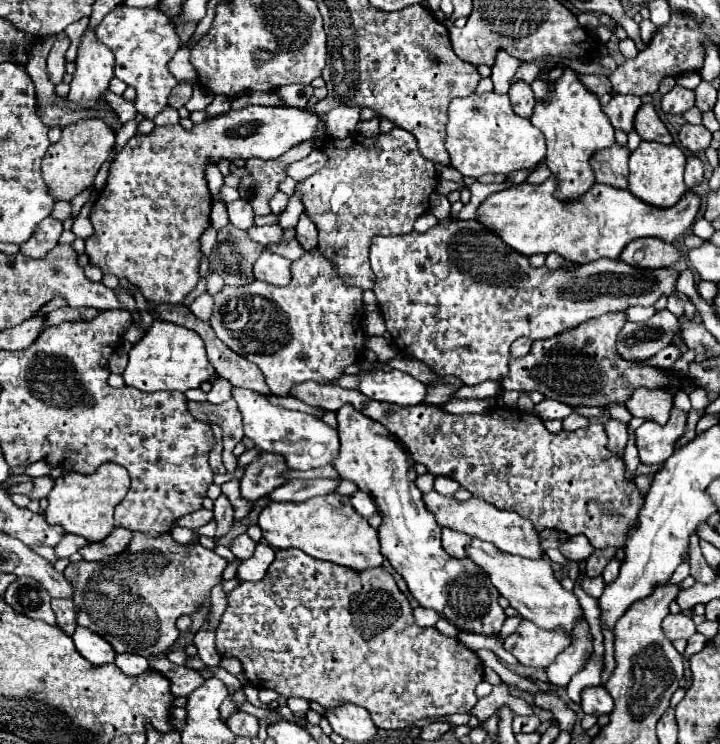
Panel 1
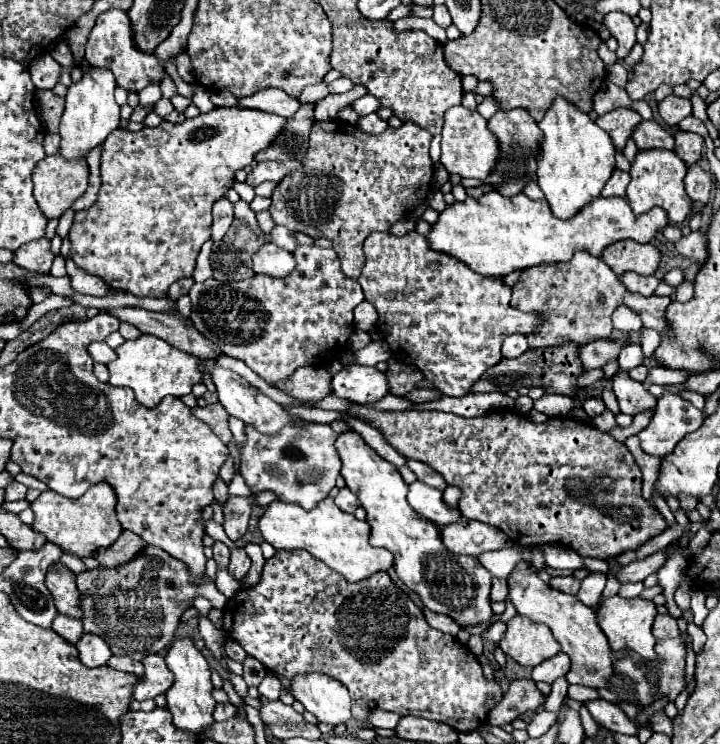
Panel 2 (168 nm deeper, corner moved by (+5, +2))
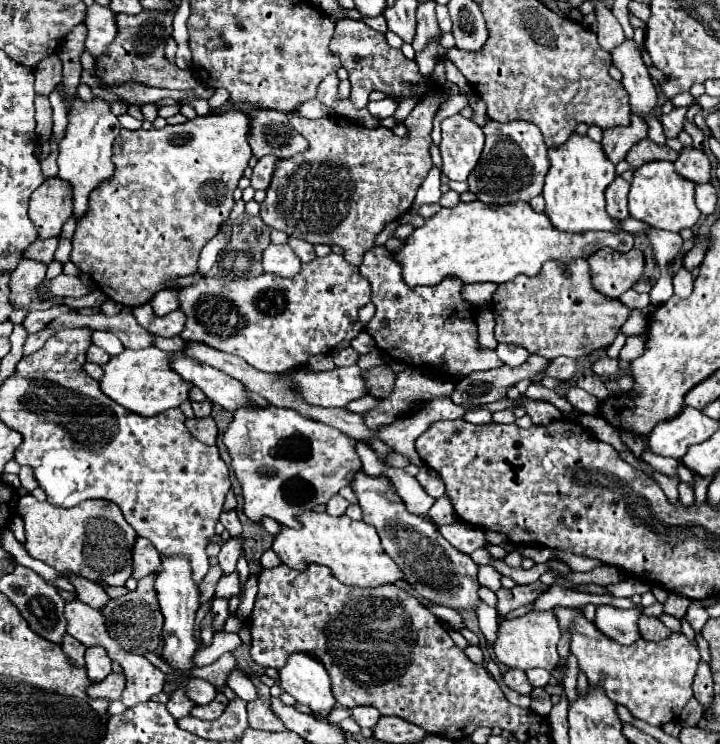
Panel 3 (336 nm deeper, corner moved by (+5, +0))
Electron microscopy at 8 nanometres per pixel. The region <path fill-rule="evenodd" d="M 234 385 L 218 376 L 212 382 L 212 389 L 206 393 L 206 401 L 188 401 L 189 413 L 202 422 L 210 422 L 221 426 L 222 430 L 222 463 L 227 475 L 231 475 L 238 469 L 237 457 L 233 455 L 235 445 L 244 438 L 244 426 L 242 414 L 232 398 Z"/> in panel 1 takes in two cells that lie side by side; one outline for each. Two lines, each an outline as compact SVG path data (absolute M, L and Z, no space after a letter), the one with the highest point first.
M218 376L217 379L212 382L212 389L206 393L206 402L219 404L232 399L233 386L234 385L227 381L227 379Z
M229 399L224 403L214 404L206 401L188 401L189 413L202 422L210 422L221 426L222 430L222 463L227 475L231 475L238 469L237 457L233 455L235 445L244 438L244 426L242 414L236 406L235 399Z

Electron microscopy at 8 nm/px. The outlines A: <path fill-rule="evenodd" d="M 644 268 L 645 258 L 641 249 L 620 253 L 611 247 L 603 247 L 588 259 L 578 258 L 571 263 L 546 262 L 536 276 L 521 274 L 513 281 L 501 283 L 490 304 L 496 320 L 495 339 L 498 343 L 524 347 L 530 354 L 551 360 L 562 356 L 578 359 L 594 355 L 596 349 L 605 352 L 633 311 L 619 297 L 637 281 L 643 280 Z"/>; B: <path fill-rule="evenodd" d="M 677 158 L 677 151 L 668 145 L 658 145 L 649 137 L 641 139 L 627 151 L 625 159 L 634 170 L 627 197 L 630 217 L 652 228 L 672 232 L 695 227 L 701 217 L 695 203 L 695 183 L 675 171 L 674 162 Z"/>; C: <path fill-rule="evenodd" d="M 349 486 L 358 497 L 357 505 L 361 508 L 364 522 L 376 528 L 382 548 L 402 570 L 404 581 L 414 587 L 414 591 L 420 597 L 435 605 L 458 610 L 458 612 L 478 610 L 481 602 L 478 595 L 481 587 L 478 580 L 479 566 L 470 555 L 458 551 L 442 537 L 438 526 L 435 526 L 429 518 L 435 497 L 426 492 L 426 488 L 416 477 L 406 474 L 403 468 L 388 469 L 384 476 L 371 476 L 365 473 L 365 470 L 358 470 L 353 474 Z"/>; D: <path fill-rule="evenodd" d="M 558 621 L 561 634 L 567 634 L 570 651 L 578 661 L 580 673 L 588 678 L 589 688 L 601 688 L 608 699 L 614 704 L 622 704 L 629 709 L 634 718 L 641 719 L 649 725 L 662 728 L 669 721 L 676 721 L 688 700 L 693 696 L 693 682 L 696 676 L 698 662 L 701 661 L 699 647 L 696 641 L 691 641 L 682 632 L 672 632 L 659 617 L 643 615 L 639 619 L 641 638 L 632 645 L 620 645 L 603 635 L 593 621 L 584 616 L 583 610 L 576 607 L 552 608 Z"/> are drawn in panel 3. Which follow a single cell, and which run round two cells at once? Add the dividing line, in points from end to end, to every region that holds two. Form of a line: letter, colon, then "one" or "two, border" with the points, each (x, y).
A: two, border (587, 259), (593, 285), (606, 295), (618, 298)
B: two, border (673, 162), (664, 159), (649, 160), (633, 169)
C: two, border (384, 476), (393, 484), (395, 491), (410, 512), (419, 516), (428, 516)
D: two, border (672, 632), (667, 638), (658, 641), (641, 638)

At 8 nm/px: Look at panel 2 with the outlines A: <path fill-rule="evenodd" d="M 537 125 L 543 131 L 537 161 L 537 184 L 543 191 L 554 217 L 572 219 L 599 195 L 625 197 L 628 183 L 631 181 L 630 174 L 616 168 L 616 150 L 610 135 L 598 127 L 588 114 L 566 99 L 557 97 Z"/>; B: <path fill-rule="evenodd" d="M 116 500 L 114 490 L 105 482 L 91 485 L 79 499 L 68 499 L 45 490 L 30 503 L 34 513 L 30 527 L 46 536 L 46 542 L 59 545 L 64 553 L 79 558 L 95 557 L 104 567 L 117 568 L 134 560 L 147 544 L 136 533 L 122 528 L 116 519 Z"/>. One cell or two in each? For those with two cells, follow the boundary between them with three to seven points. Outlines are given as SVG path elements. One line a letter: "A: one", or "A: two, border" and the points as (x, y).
A: two, border (615, 167), (601, 188), (600, 194)
B: two, border (125, 530), (107, 548), (101, 548), (95, 556)

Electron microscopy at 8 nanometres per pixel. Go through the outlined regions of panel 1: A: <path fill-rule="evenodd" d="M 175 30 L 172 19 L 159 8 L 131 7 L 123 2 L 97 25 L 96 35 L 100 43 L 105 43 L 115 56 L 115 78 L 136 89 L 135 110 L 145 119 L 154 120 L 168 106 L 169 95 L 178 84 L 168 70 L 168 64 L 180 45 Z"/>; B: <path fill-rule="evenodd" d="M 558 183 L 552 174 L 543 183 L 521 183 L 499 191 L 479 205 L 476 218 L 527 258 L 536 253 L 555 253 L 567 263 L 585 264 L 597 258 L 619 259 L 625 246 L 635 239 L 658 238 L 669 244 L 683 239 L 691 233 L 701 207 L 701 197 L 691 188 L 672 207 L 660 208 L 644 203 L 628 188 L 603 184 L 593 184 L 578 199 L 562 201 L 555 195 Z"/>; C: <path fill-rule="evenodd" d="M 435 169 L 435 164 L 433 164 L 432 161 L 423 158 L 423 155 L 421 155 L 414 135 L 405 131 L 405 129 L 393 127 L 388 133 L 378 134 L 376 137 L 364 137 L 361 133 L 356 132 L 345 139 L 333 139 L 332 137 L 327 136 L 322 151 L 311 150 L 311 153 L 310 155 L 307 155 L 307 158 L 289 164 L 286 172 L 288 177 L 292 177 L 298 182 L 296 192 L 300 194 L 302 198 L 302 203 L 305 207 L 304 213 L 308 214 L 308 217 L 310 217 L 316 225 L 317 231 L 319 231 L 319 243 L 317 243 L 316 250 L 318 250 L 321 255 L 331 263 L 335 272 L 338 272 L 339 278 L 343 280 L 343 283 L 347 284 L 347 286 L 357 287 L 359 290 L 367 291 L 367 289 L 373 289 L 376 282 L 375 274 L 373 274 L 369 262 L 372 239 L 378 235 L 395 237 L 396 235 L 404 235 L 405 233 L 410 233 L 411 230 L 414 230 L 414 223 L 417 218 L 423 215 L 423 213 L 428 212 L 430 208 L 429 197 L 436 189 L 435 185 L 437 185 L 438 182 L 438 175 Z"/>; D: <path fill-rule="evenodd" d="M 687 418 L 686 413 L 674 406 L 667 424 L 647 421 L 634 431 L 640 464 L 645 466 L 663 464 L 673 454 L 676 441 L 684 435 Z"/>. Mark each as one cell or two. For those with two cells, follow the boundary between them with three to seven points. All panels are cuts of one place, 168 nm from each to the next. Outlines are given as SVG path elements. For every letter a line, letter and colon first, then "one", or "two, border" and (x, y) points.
A: one
B: one
C: two, border (323, 150), (327, 156), (327, 162), (313, 174), (298, 182)
D: one

